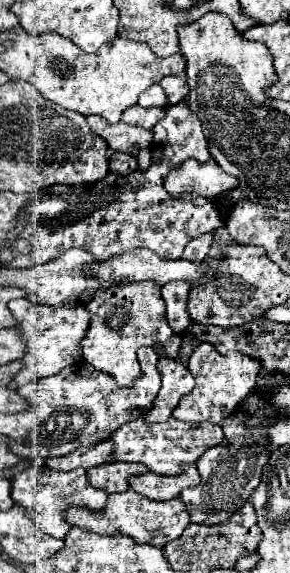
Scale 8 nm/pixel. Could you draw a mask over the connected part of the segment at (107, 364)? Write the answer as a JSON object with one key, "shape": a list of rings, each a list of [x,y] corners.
{"shape":[[[153,281],[125,283],[109,289],[99,289],[97,295],[85,305],[91,313],[91,325],[81,341],[83,359],[110,374],[119,386],[130,385],[139,375],[137,349],[143,345],[163,345],[165,355],[177,357],[181,349],[181,337],[177,337],[165,319],[165,301],[161,297],[161,285]]]}

